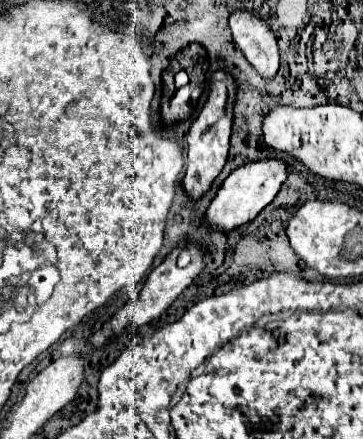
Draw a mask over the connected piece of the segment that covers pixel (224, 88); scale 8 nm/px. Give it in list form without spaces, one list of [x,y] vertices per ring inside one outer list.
[[[224,69],[212,73],[210,77],[210,93],[208,99],[200,111],[200,115],[194,119],[186,141],[188,141],[188,163],[186,163],[186,175],[184,175],[184,189],[192,199],[202,197],[216,175],[222,171],[228,149],[230,149],[230,133],[232,133],[232,107],[234,107],[234,93],[236,93],[236,81],[230,73]]]

